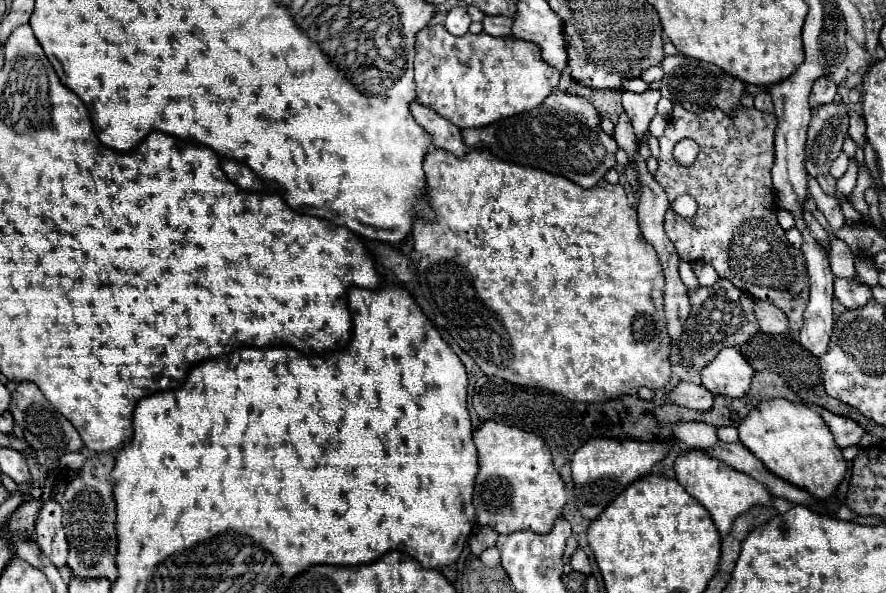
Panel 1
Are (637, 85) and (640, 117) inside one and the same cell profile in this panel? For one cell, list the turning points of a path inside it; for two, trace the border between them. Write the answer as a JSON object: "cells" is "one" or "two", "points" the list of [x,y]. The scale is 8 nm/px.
{"cells":"two","points":[[623,91],[634,92],[634,94],[641,94],[641,92],[645,92],[645,90],[648,90],[650,88]]}

